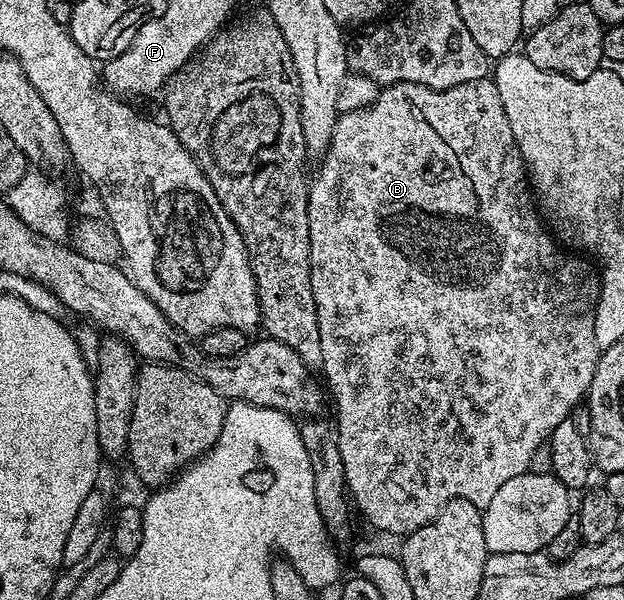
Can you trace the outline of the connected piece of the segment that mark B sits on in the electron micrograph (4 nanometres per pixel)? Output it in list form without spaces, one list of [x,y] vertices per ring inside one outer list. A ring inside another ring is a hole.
[[[493,77],[447,90],[433,90],[419,82],[397,82],[379,89],[378,98],[366,109],[339,113],[330,146],[320,162],[322,167],[315,174],[313,171],[306,196],[310,275],[320,324],[320,370],[326,373],[324,382],[329,393],[334,393],[338,409],[336,433],[344,459],[346,489],[357,513],[359,510],[376,529],[405,536],[428,524],[453,498],[472,500],[480,508],[492,504],[492,496],[503,484],[531,469],[534,453],[547,445],[556,424],[571,417],[574,405],[587,397],[600,357],[594,331],[600,274],[585,262],[585,257],[559,245],[544,225]]]

